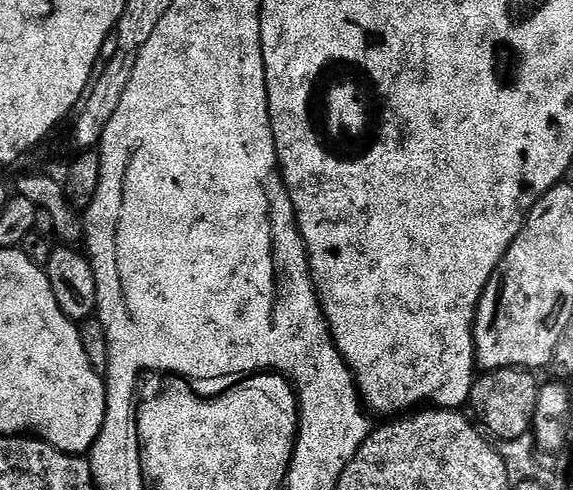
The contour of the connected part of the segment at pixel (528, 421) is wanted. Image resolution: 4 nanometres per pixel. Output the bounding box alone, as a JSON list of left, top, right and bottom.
[469,367,541,442]

